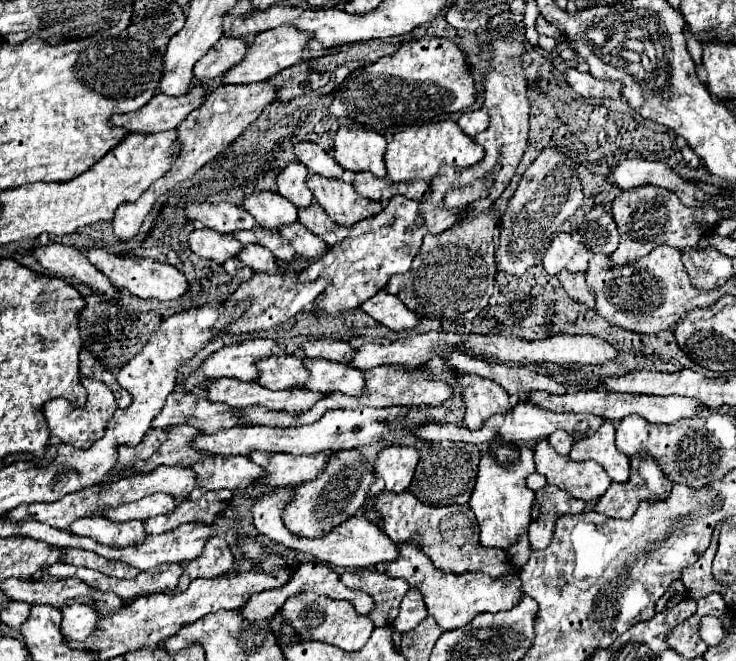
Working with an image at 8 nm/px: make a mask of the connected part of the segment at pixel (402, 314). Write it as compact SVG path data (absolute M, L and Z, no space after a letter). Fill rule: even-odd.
M379 291L371 299L367 299L361 309L393 331L415 329L419 325L419 315L415 311L409 311L395 295L385 291Z

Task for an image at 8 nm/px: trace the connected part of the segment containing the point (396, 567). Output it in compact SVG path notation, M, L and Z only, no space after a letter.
M417 543L401 545L399 559L391 563L379 563L377 571L389 577L401 577L409 583L409 587L421 591L427 613L437 621L437 625L443 631L465 627L475 615L483 611L499 613L499 611L511 609L519 601L519 595L521 595L519 573L509 573L505 575L505 579L491 579L489 575L481 575L481 573L451 575L451 573L435 569L431 559L419 551Z

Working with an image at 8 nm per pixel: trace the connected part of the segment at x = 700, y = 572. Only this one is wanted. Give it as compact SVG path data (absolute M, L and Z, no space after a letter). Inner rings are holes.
M717 533L713 535L711 539L711 545L707 547L707 551L703 553L703 557L695 563L695 565L689 565L683 575L681 575L681 581L685 583L687 591L689 591L689 597L691 599L701 599L703 595L709 595L709 593L719 593L719 585L717 581L713 579L711 575L711 561L715 557L715 549L717 549ZM705 583L711 583L711 585L705 585Z

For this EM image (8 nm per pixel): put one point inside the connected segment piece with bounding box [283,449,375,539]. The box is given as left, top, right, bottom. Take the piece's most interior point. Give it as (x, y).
(317, 507)

